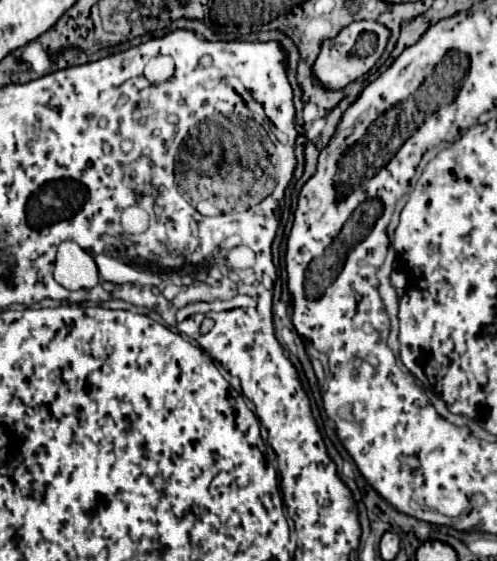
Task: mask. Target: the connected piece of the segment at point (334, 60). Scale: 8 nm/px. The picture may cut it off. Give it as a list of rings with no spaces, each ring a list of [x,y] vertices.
[[[354,21],[346,29],[342,29],[334,39],[324,41],[322,51],[314,63],[314,75],[326,89],[342,89],[358,77],[366,75],[376,61],[382,57],[386,43],[390,39],[390,29],[378,21]]]

